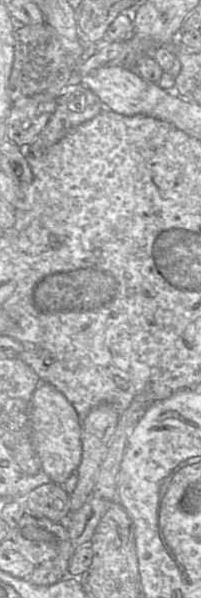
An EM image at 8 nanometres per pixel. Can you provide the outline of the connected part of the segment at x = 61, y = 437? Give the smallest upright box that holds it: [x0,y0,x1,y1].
[30,382,82,485]

